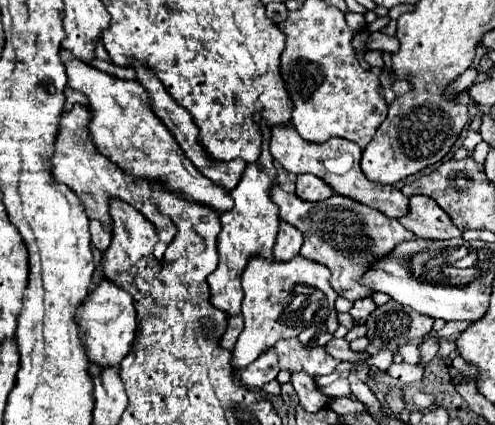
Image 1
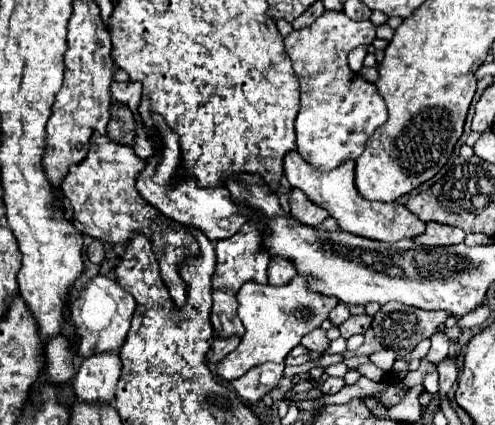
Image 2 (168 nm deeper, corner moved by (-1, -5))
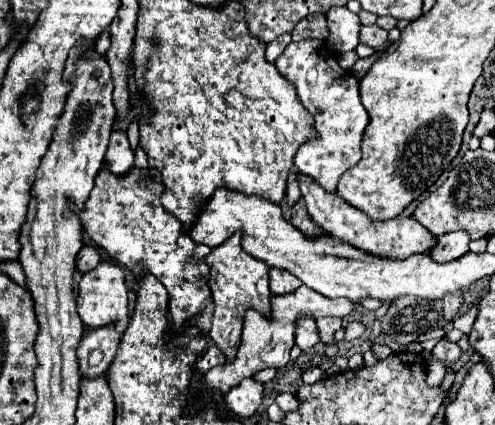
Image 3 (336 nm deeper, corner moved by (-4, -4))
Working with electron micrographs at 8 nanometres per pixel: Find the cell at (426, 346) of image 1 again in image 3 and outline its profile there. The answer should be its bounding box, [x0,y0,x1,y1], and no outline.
[452,305,478,335]

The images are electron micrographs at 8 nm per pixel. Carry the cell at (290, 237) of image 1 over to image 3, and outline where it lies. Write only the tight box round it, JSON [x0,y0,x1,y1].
[270,269,302,295]

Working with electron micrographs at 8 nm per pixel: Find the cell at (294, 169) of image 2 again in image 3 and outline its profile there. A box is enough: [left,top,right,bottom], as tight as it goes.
[300,175,436,259]

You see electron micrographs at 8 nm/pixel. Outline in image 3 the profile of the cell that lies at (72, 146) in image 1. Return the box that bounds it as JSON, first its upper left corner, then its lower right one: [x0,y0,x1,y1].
[76,167,212,331]

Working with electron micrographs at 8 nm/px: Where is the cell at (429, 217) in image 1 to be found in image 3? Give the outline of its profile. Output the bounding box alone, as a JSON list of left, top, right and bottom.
[430,231,470,263]

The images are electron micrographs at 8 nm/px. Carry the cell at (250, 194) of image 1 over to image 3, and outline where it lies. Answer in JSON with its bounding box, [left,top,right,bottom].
[208,233,270,363]

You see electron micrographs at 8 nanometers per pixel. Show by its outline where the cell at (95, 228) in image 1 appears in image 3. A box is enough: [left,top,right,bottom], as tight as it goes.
[76,245,100,275]

